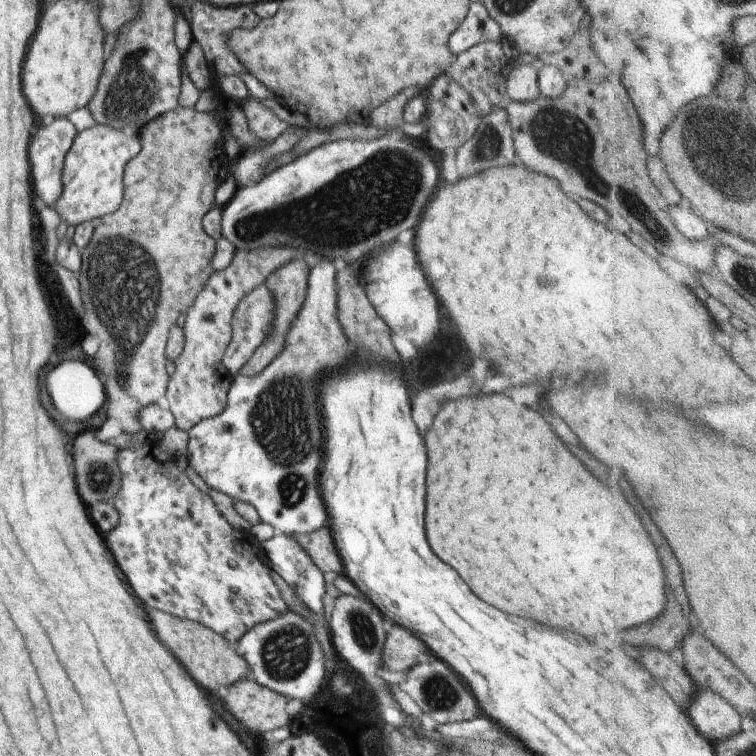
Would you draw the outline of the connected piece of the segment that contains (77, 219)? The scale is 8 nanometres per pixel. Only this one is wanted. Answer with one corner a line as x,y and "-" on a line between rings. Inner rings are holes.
97,123
96,126
77,134
63,167
62,195
56,198
56,204
54,204
62,221
68,225
78,226
82,223
92,222
94,218
100,218
100,216
104,218
104,216
115,212
124,197
123,181
126,164
129,164
130,160
133,160
140,153
140,150
140,136
127,134
107,125

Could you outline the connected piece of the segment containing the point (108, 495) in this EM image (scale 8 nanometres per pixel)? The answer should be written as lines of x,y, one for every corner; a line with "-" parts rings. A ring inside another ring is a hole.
84,432
76,438
74,442
74,466
76,466
76,482
80,478
80,496
88,504
98,504
100,500
106,500
112,504
114,496
120,490
120,470
118,468
118,452
120,448
116,447
108,438
108,444
100,442
94,432
-
88,468
90,468
90,488
88,488

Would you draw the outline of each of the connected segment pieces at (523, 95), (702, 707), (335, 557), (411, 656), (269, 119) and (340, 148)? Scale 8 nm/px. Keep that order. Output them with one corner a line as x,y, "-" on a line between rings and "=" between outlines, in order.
513,63
506,80
509,100
534,101
539,97
538,74
534,65
=
702,690
689,708
699,731
714,744
742,732
741,712
721,694
=
328,524
310,534
294,535
294,540
302,544
302,550
312,558
312,562
323,572
342,572
340,556
334,544
332,530
=
392,626
387,633
382,650
382,668
390,672
402,672
421,663
426,654
426,644
410,634
402,626
=
252,96
246,100
243,114
251,134
268,145
273,144
285,131
299,130
305,137
308,137
311,131
310,127
285,124
275,116
272,109
266,109
=
385,135
370,142
355,139
323,144
268,173
260,182
238,188
222,207
220,232
236,250
254,250
278,244
310,254
308,266
314,266
314,262
324,256
328,256
330,262
336,261
340,252
342,260
352,264
372,252
372,248
395,240
400,232
418,224
422,210
433,196
434,186
441,180
443,155
443,151
429,146
425,140
403,140
394,135

